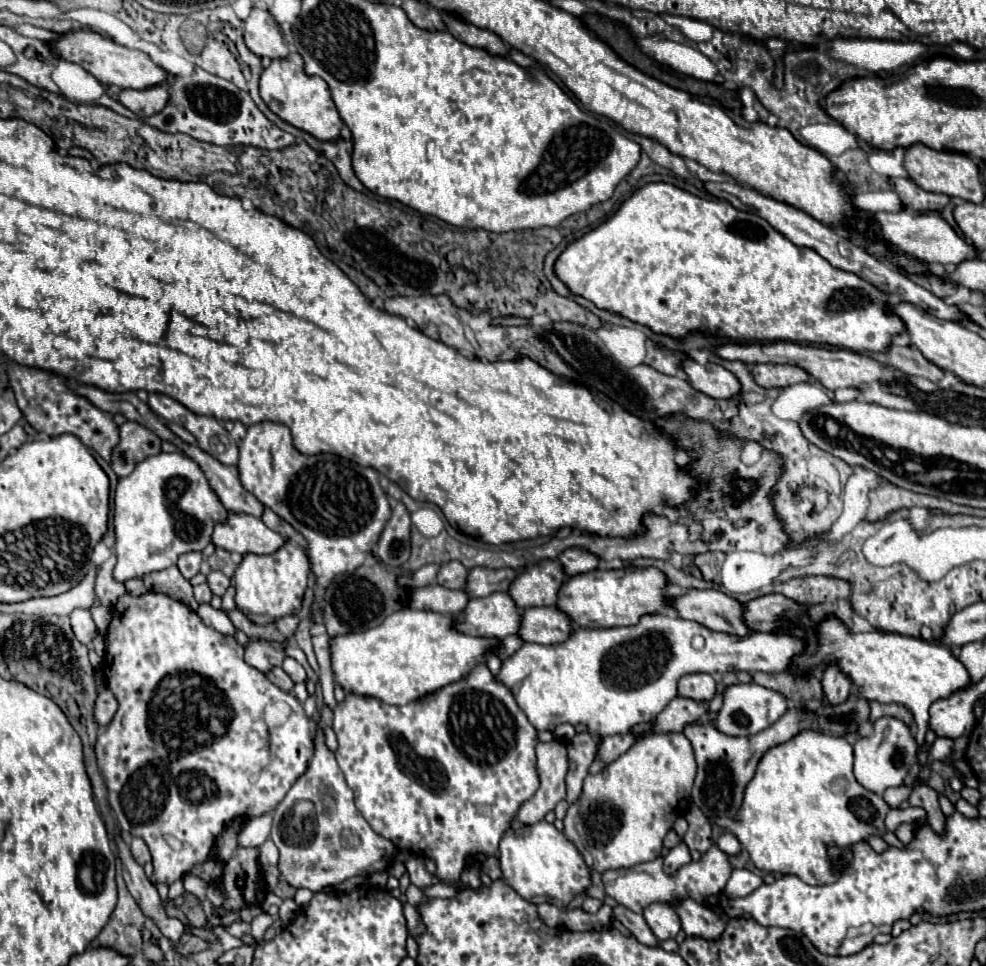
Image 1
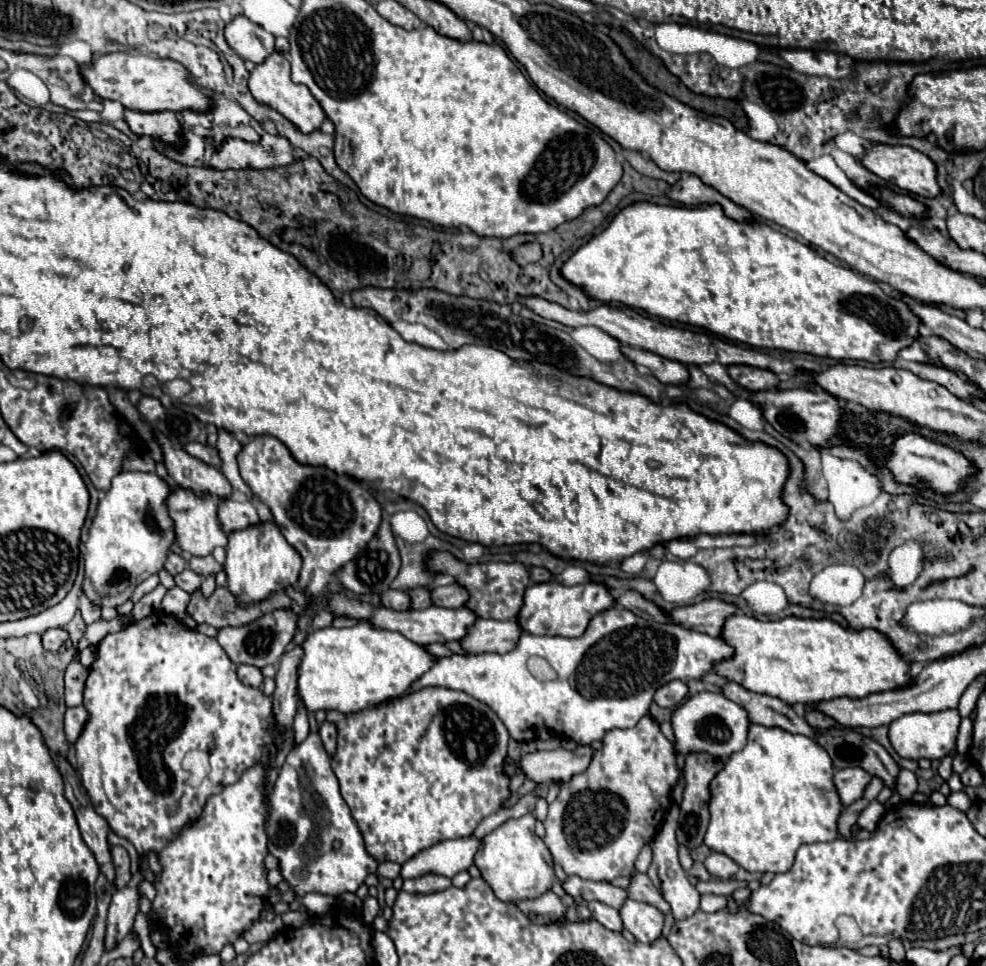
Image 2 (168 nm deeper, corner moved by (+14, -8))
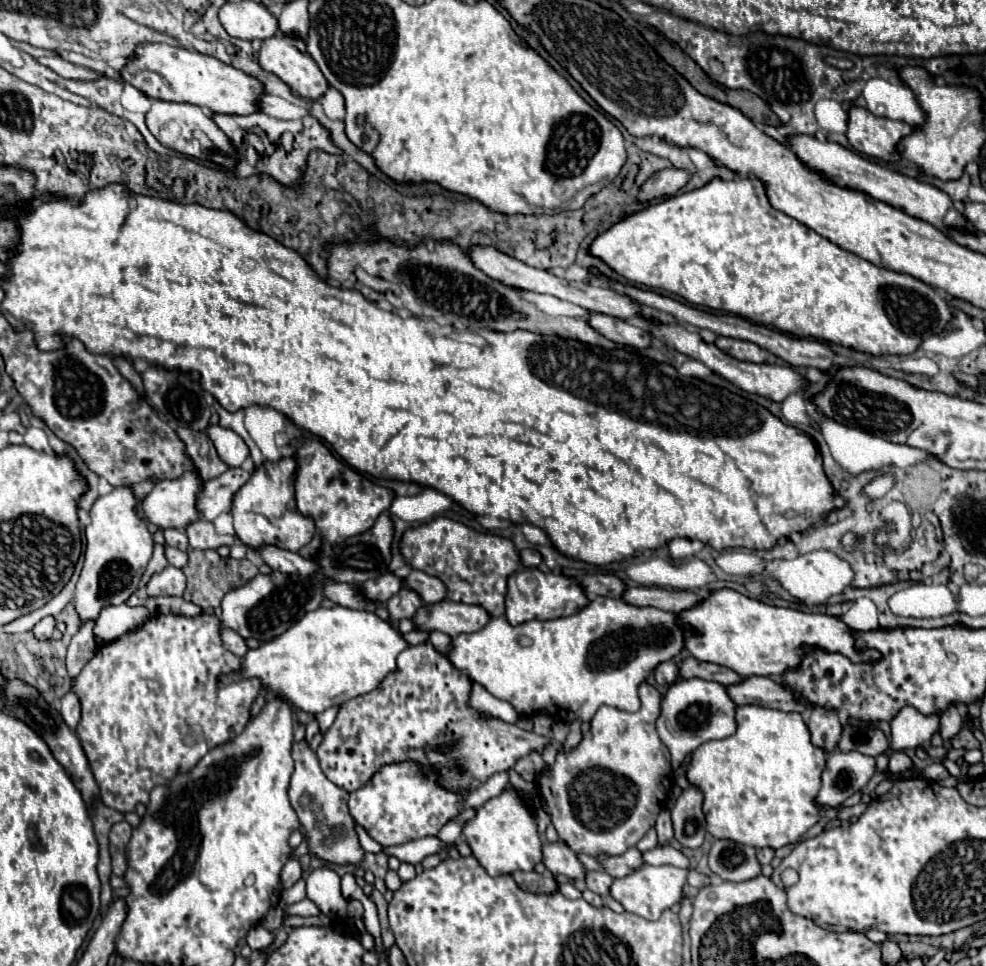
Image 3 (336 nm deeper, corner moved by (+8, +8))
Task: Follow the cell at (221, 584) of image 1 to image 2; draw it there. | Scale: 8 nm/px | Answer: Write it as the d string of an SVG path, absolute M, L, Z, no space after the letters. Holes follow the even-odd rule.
M185 568L181 574L175 576L175 584L177 584L181 590L193 594L195 590L201 588L201 576L195 574L191 568Z

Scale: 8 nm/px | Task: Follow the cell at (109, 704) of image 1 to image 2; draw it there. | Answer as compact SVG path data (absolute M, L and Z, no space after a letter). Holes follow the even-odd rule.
M85 706L67 708L67 714L65 714L65 734L67 734L67 740L71 744L77 742L77 738L81 736L87 720L89 720L89 712L87 712Z

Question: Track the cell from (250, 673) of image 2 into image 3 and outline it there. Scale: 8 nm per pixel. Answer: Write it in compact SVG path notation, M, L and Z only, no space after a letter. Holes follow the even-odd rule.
M221 626L221 640L223 640L223 646L229 650L229 652L233 652L235 656L245 656L245 652L247 652L247 644L245 644L245 640L237 634L237 632L231 632L229 628L225 628L225 626Z

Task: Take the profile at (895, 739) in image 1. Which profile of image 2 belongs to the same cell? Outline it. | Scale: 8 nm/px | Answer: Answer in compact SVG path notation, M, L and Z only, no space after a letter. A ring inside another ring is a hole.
M841 768L835 772L833 780L835 780L841 802L849 806L863 796L867 784L871 782L871 776L863 768Z

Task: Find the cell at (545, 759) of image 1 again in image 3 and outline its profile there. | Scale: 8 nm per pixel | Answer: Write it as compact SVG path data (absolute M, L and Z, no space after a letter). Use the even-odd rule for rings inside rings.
M449 822L449 824L445 824L435 836L437 836L439 840L443 840L445 844L453 844L453 842L461 836L461 828L463 828L463 824L459 824L459 822Z

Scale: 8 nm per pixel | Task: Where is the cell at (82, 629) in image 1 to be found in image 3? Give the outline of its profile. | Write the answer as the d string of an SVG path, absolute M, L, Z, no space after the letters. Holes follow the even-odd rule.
M47 616L47 618L43 618L41 622L37 622L31 632L33 632L33 636L35 636L37 640L47 640L47 638L51 638L53 630L55 630L55 618L53 618L53 616Z

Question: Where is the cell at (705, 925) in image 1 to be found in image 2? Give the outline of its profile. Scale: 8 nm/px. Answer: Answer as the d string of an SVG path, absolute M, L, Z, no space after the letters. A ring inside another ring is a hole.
M633 872L633 882L629 886L629 898L645 902L645 904L653 904L663 916L671 914L669 902L661 896L661 892L657 892L657 888L653 888L653 884L651 884L647 874Z

